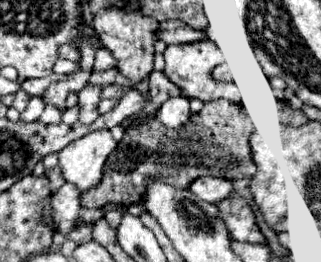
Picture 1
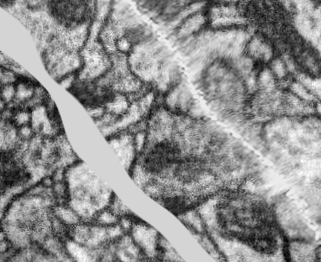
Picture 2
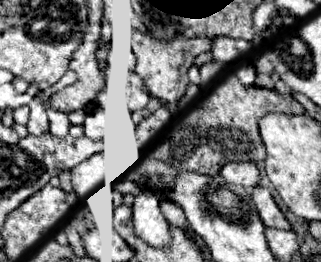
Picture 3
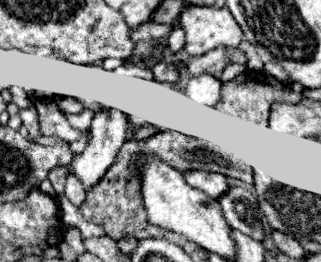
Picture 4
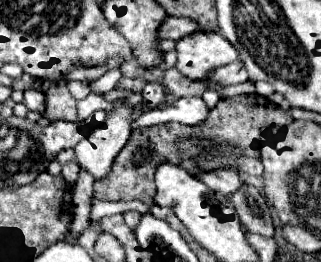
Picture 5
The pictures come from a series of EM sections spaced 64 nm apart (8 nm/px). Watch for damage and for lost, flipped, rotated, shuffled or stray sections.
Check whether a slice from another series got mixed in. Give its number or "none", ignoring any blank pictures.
none

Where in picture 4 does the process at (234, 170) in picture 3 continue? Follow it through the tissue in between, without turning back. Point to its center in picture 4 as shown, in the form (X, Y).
(213, 184)

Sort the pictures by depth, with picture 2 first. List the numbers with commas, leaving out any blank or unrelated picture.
2, 3, 1, 5, 4

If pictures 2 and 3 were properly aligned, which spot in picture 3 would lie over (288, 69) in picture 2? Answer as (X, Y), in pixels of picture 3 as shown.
(279, 69)

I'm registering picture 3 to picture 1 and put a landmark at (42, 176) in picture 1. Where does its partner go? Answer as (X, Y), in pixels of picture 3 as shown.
(60, 189)

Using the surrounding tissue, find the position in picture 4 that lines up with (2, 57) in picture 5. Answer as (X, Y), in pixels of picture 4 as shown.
(8, 42)

